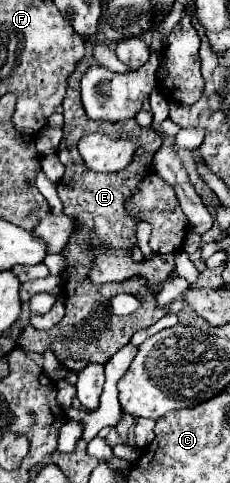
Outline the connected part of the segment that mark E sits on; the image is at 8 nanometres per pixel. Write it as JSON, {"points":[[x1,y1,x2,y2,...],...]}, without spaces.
{"points":[[84,60,82,64,78,64,74,76,70,78,68,92,66,92,66,98,62,102,62,108,64,108,64,128,62,128,64,136,62,136,60,146,58,146,58,158,66,166,66,172,56,182,56,192,58,192,58,198,64,204,64,212,68,216,74,216,74,218,80,220,78,234,74,234,74,240,70,240,70,244,64,248,66,268,62,272,62,292,66,296,66,304,64,304,66,314,50,330,36,330,34,326,26,326,24,332,16,340,16,348,24,350,24,352,44,354,46,350,52,350,56,354,60,366,66,368,66,370,72,370,72,372,80,372,82,368,86,368,86,364,92,364,92,362,106,364,122,346,126,346,130,342,130,338,138,330,150,328,154,322,158,322,162,316,168,314,168,306,160,308,156,304,156,296,150,294,148,288,140,288,138,292,134,292,134,296,140,298,140,302,142,302,140,308,136,308,132,314,122,316,122,318,114,316,110,312,110,306,108,306,110,298,102,296,100,286,94,286,88,280,90,268,94,264,94,252,96,250,118,248,118,250,132,252,132,248,138,246,136,226,138,226,140,218,132,216,126,210,126,202,128,202,128,198,132,198,138,192,138,184,140,184,142,176,152,166,152,154,146,150,148,148,146,144,140,146,138,156,134,158,134,164,130,164,130,168,124,168,122,172,98,174,98,172,90,172,90,168,86,168,82,164,82,158,78,156,76,144,86,132,98,132,98,128,106,128,106,132,126,132,126,130,120,130,116,122,90,120,86,116,86,112,82,108,82,102,80,102,80,78,84,76,84,72,88,68,90,68,90,64]]}

